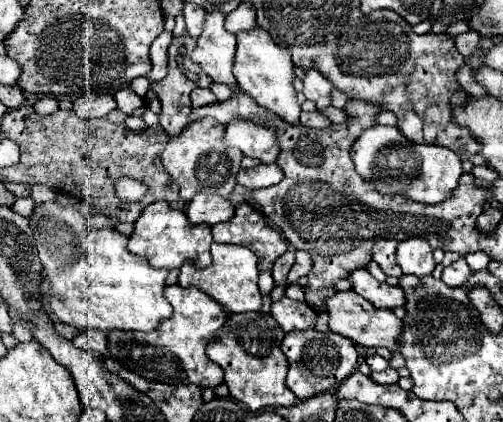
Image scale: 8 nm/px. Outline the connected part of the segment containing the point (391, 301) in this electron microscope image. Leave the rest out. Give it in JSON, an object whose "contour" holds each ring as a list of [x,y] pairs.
{"contour":[[[355,269],[349,273],[347,279],[351,281],[351,289],[367,299],[371,305],[377,305],[377,309],[395,309],[405,305],[401,287],[379,283],[367,269]]]}

